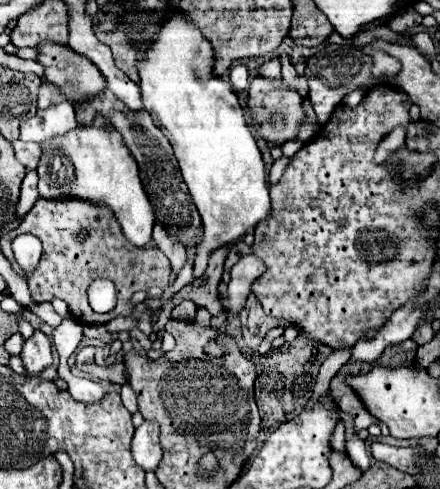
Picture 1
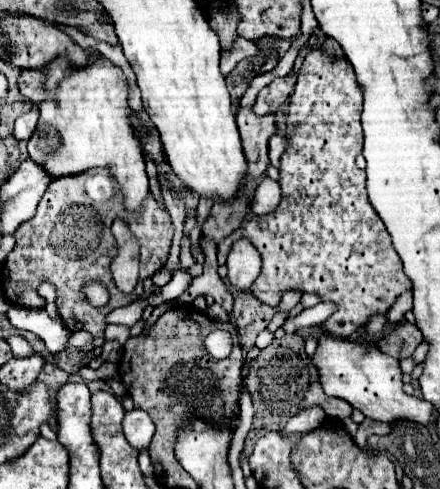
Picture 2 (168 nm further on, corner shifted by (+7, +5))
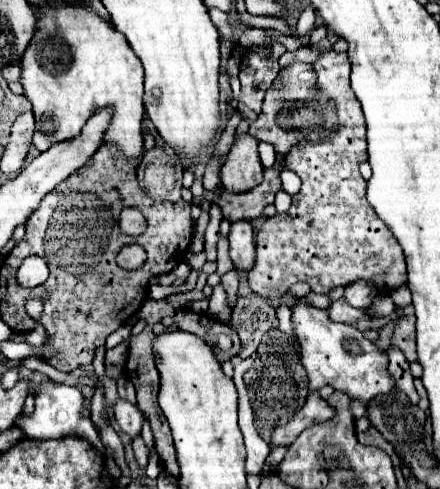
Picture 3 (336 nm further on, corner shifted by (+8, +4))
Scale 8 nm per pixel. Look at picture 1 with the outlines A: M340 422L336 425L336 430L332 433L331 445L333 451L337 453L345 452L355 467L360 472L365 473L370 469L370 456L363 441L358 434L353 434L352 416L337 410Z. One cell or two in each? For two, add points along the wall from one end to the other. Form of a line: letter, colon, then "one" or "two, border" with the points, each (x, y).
A: two, border (340, 419), (344, 424), (345, 452)

